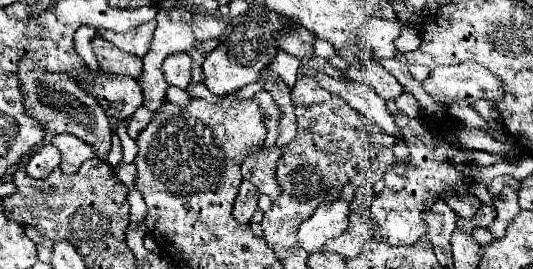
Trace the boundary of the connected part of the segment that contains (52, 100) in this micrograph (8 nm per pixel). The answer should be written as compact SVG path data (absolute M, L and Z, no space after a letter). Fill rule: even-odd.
M27 52L19 64L19 80L21 80L21 90L25 92L25 106L29 110L29 116L39 120L53 134L67 132L77 136L79 140L95 148L95 156L99 160L103 162L107 160L113 136L109 118L105 116L103 108L97 104L93 96L89 96L77 82L73 84L69 74L49 74L37 68L33 62L33 54Z

